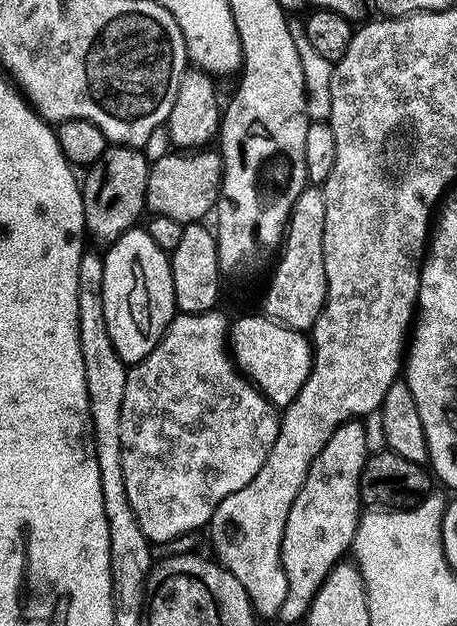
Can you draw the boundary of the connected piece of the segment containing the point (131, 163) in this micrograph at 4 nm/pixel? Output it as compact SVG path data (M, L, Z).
M109 147L106 155L102 155L99 163L87 170L88 182L86 180L83 182L82 192L84 195L84 223L87 236L91 240L93 237L94 240L101 241L104 247L111 247L115 245L118 239L122 239L122 235L126 235L132 229L137 228L139 221L136 220L143 213L146 213L148 204L149 168L149 161L141 150Z

